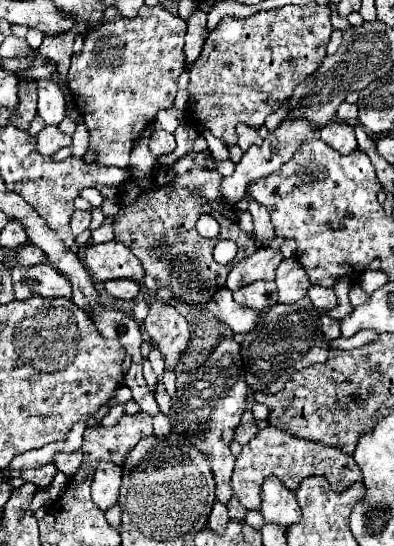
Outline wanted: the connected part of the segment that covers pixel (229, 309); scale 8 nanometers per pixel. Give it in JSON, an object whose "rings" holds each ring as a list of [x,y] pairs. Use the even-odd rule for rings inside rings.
{"rings":[[[219,289],[215,293],[215,297],[209,301],[207,309],[225,325],[229,325],[229,329],[237,335],[245,335],[247,331],[251,331],[251,327],[255,327],[255,323],[259,323],[261,313],[259,311],[251,311],[243,305],[239,305],[233,297],[229,289]]]}

